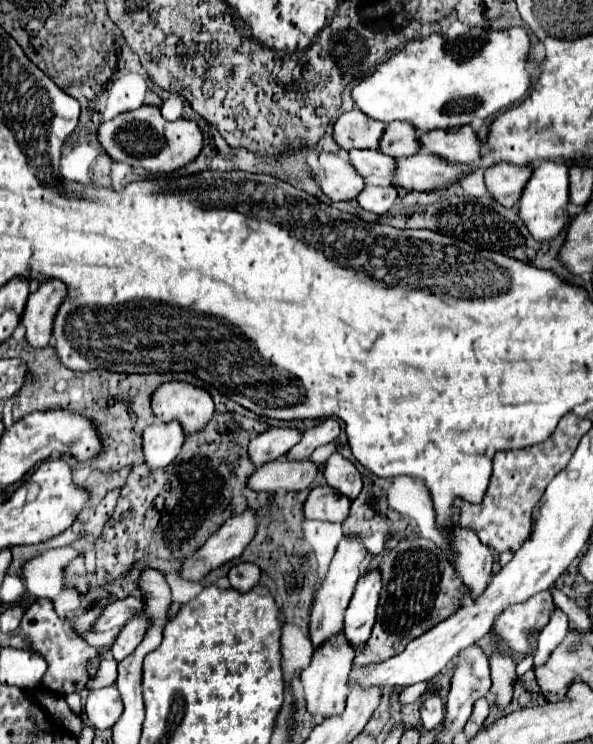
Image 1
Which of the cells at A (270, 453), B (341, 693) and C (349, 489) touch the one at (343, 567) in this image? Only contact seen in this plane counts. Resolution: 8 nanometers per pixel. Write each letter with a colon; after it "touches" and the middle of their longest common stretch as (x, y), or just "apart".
A: apart
B: touches (327, 640)
C: apart

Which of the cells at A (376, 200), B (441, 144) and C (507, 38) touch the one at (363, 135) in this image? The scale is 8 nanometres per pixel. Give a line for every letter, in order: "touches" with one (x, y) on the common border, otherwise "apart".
A: apart
B: apart
C: touches (370, 116)

